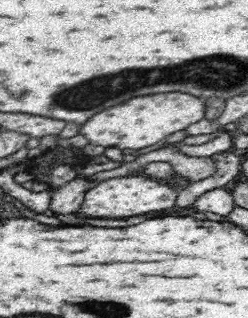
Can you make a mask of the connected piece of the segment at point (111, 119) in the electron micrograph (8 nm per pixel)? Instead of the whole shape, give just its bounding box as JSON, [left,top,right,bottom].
[79,93,205,150]

